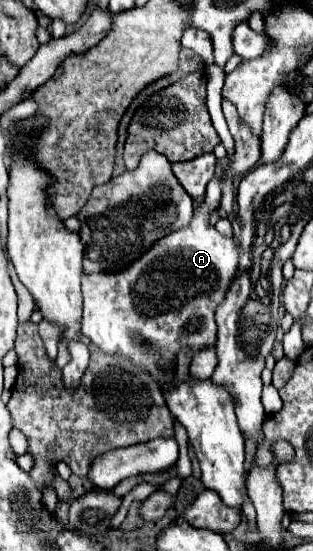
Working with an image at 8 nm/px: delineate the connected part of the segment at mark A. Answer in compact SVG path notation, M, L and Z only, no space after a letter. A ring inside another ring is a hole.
M214 178L208 184L206 196L214 200L212 210L198 206L194 210L192 222L176 232L170 232L154 242L154 246L136 258L132 264L118 272L90 272L82 276L82 296L84 296L84 314L82 314L82 334L88 336L94 344L98 344L104 352L116 352L134 360L134 364L142 364L156 380L160 372L156 372L156 362L174 364L182 346L190 346L194 352L206 344L214 344L216 340L216 322L214 312L216 306L224 300L226 288L234 278L238 268L238 250L234 242L216 232L210 224L210 214L220 206L220 188L222 180ZM130 332L138 332L144 336L148 346L140 346Z

